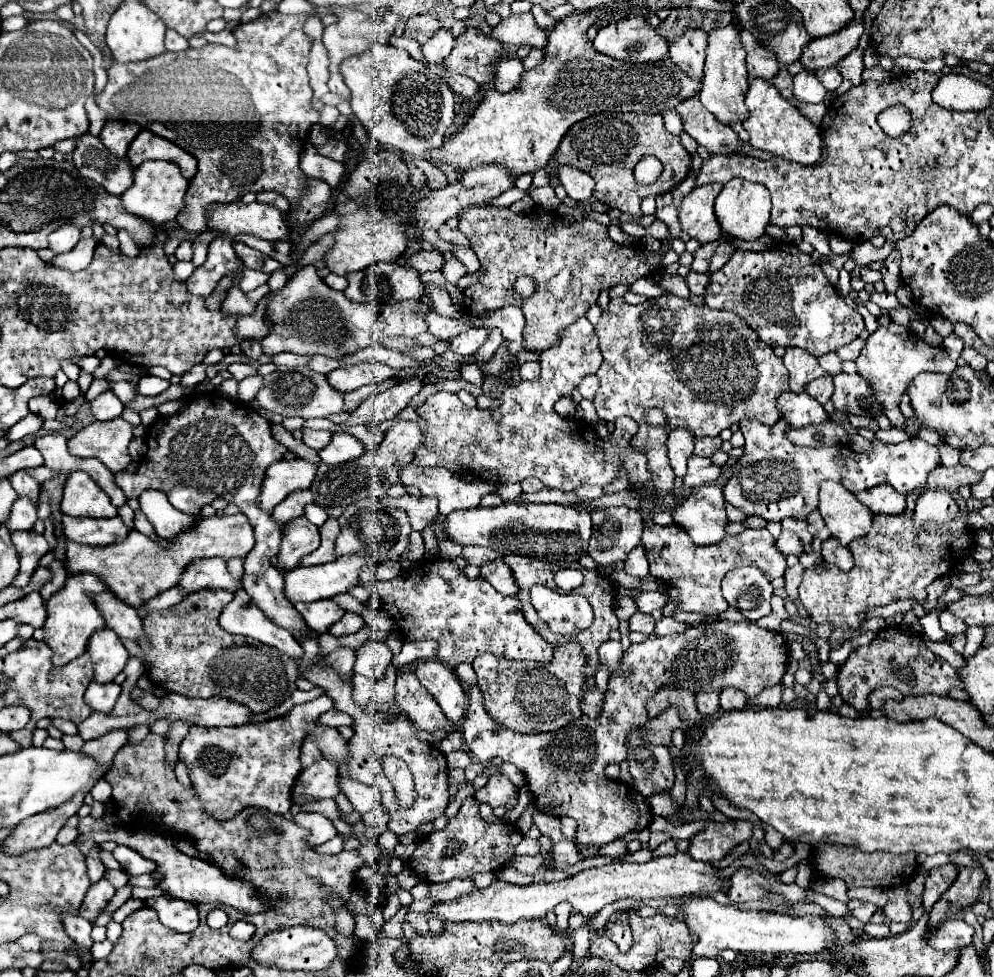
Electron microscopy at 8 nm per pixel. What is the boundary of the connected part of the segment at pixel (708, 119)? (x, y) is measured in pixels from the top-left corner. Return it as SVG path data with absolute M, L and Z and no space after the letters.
M697 94L683 100L675 110L683 118L683 130L711 154L735 154L737 148L743 146L743 142L729 126L715 122L715 116L705 110Z

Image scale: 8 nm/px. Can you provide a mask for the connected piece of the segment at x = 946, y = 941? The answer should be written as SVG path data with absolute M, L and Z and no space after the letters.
M963 918L945 920L937 926L937 930L927 932L925 940L937 950L955 950L963 946L971 946L973 926L969 926Z

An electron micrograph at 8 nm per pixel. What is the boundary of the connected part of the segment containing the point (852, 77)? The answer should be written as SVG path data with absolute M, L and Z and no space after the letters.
M857 46L849 56L845 56L843 60L839 60L835 68L843 76L843 84L837 88L837 94L841 96L849 88L853 88L853 86L857 86L857 84L863 82L861 80L861 72L865 70L865 66L863 66L863 50Z

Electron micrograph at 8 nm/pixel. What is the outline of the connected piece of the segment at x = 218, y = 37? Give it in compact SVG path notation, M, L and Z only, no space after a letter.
M221 30L217 34L211 34L211 32L205 32L203 34L207 42L215 42L215 44L223 44L223 46L235 46L235 36L231 30Z

